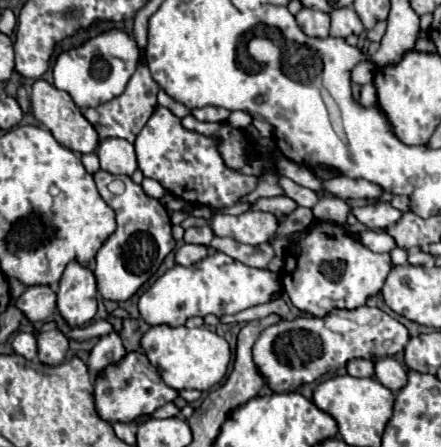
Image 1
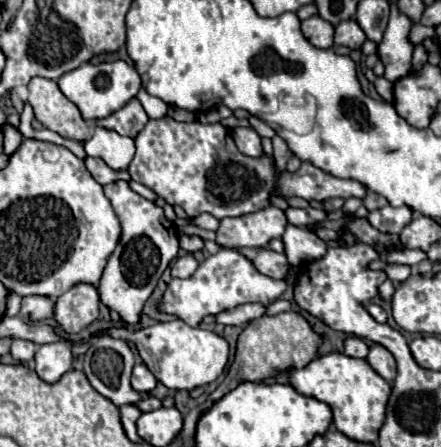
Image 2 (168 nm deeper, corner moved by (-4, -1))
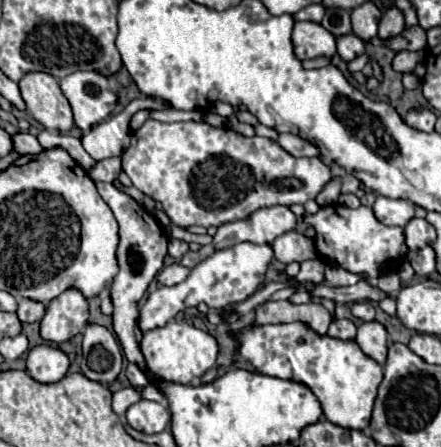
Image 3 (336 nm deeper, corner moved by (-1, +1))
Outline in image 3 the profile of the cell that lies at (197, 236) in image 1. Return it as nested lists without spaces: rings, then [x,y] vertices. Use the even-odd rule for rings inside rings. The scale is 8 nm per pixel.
[[[171,239],[171,241],[169,241],[169,255],[171,255],[171,257],[181,259],[187,251],[189,251],[189,243],[179,241],[179,239]]]

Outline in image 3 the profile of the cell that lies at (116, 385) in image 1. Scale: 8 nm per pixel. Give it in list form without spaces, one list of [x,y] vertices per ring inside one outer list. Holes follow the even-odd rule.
[[[129,363],[127,369],[125,369],[125,373],[127,373],[127,377],[129,377],[129,381],[131,381],[133,387],[141,387],[143,389],[143,387],[149,385],[149,379],[145,377],[145,373],[135,363]]]

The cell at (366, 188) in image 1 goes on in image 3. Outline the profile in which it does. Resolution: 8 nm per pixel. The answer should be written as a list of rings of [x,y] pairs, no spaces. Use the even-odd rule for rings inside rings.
[[[147,119],[137,131],[131,133],[131,145],[121,155],[123,171],[129,175],[133,185],[145,195],[159,201],[171,219],[171,223],[189,227],[219,227],[227,221],[249,217],[261,207],[293,205],[315,199],[317,193],[333,179],[333,171],[319,157],[293,157],[279,143],[265,137],[243,137],[229,127],[211,127],[209,123],[161,123]]]

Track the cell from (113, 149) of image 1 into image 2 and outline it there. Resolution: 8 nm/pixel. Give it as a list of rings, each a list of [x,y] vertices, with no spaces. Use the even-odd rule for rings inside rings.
[[[94,127],[94,133],[90,141],[84,143],[84,149],[90,157],[100,157],[112,169],[128,169],[134,155],[134,141],[112,129]]]

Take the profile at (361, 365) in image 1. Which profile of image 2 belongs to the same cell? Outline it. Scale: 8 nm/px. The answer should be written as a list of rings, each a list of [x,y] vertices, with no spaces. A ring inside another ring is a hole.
[[[346,337],[344,339],[344,353],[350,355],[350,357],[358,357],[358,359],[364,359],[368,355],[368,345],[360,339],[360,337]]]

